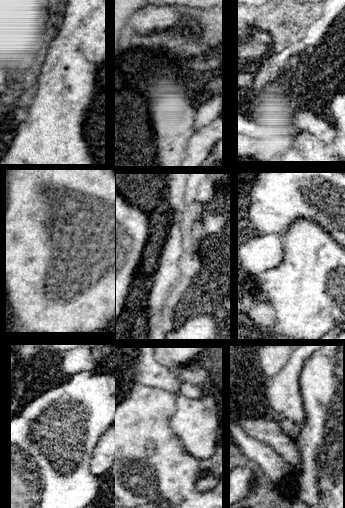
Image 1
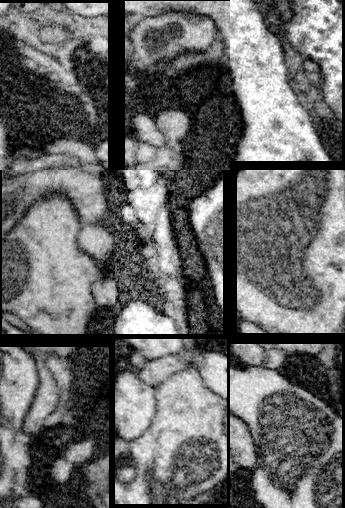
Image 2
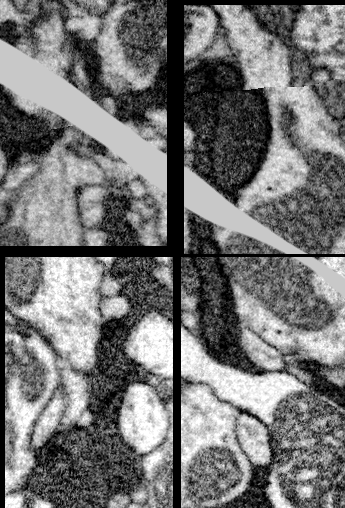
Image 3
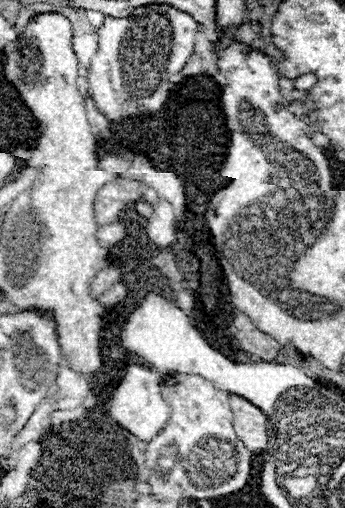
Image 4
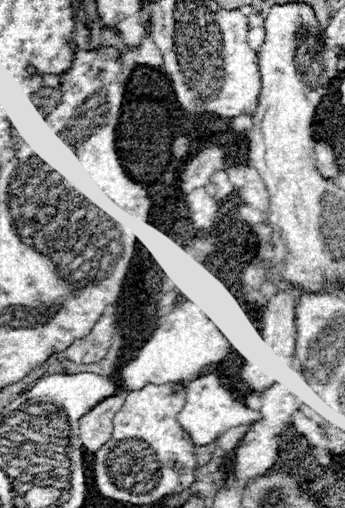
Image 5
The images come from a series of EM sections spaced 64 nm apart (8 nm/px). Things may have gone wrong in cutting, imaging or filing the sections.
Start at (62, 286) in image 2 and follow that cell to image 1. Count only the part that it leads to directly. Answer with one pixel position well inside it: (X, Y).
(317, 287)

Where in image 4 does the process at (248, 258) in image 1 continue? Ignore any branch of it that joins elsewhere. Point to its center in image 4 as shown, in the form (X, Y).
(108, 235)

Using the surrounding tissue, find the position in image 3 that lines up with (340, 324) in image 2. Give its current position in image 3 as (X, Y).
(344, 340)

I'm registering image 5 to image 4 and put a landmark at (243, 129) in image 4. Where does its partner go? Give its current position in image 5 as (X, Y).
(99, 121)

